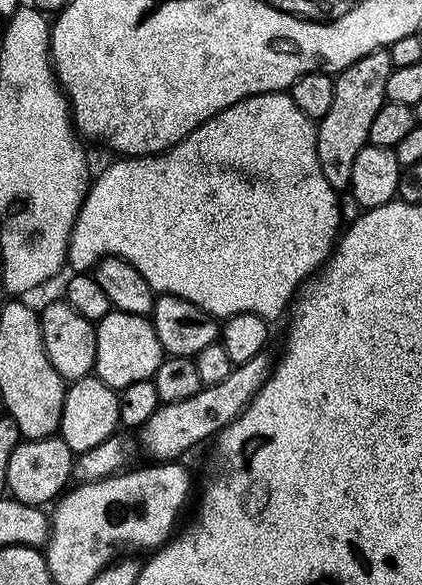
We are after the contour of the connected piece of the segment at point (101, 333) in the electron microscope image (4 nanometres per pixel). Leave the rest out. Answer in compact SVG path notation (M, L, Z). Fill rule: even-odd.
M113 308L96 327L96 368L95 377L114 391L122 391L138 380L153 378L166 357L162 344L159 343L155 328L143 314L131 314Z

